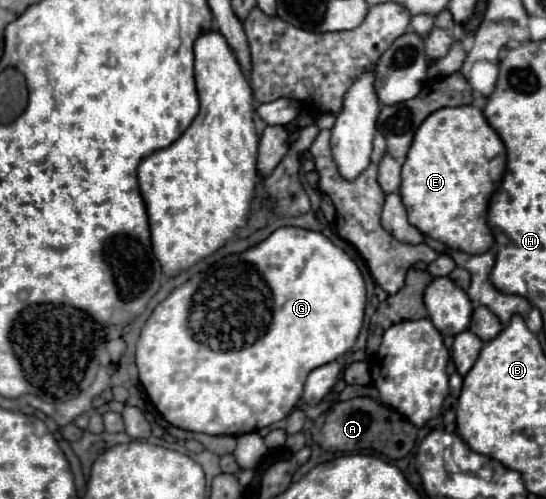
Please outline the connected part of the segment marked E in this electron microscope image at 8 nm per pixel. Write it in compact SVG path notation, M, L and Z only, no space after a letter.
M476 106L440 108L432 112L416 130L412 148L401 170L399 194L408 210L408 220L422 234L444 242L450 248L466 254L484 254L492 248L494 236L488 228L488 206L494 192L500 188L506 172L506 148L500 136L490 128L484 114Z

